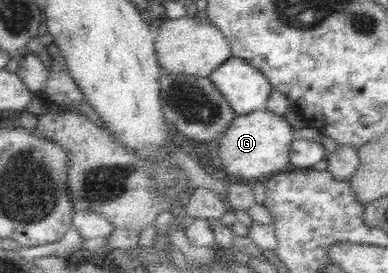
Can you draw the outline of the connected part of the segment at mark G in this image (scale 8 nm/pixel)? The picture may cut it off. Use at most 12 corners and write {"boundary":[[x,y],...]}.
{"boundary":[[285,114],[236,115],[219,140],[224,173],[254,182],[289,169]]}

